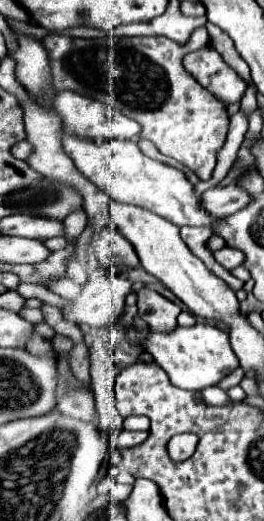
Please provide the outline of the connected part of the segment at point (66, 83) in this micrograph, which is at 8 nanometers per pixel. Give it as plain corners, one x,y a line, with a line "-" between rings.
205,27
193,31
187,45
179,45
167,37
115,37
105,35
101,39
75,39
67,35
49,35
43,39
45,49
51,57
51,71
53,71
53,91
59,93
61,89
73,89
81,95
101,99
111,107
119,109
127,117
141,123
143,131
141,137
149,139
163,155
173,157
175,161
189,167
201,181
209,181
215,169
215,157
225,143
227,135
227,115
219,113
219,101
209,101
205,97
205,89
199,83
193,83
193,77
183,71
183,57
191,51
197,51
209,43
209,33

